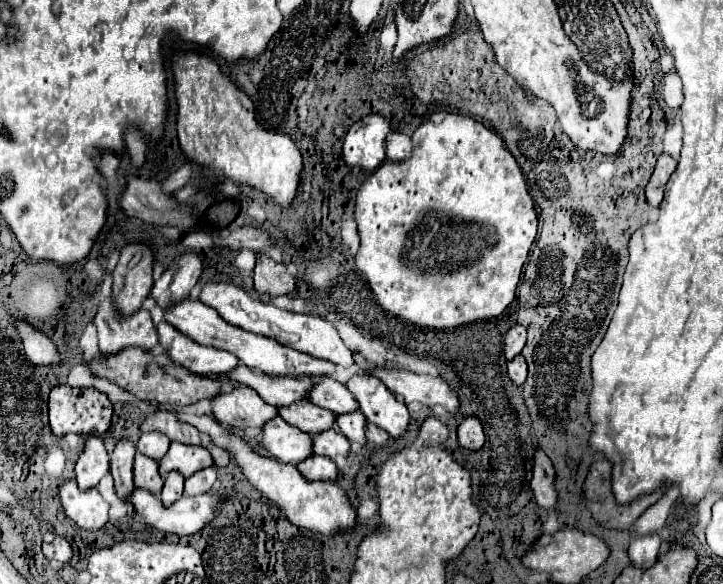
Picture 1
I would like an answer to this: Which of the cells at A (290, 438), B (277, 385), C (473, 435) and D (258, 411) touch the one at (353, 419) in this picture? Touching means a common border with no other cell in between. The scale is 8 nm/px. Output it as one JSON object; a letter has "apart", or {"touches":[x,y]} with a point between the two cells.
{"A":"apart","B":"apart","C":"apart","D":"apart"}

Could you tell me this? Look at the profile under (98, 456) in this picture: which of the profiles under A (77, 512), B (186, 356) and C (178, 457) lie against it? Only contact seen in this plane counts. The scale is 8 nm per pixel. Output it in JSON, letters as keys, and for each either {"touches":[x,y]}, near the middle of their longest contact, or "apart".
{"A":{"touches":[82,488]},"B":"apart","C":"apart"}

